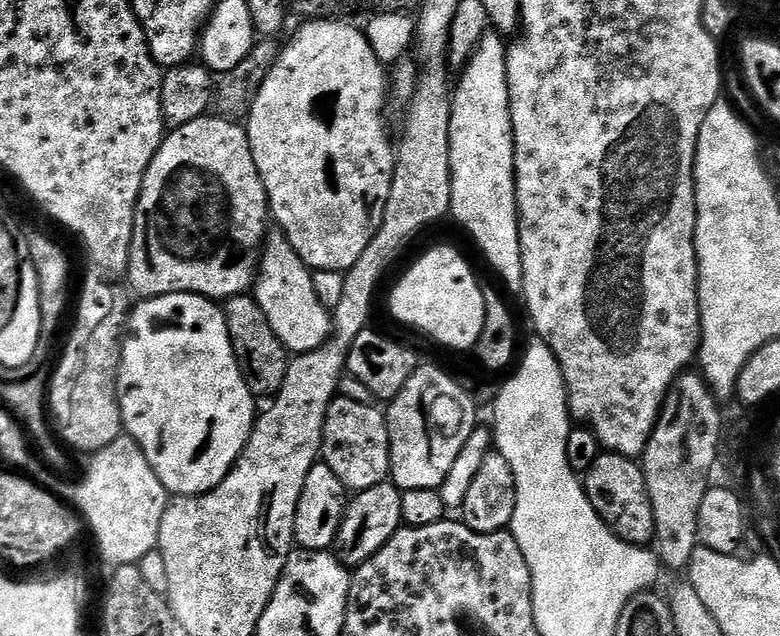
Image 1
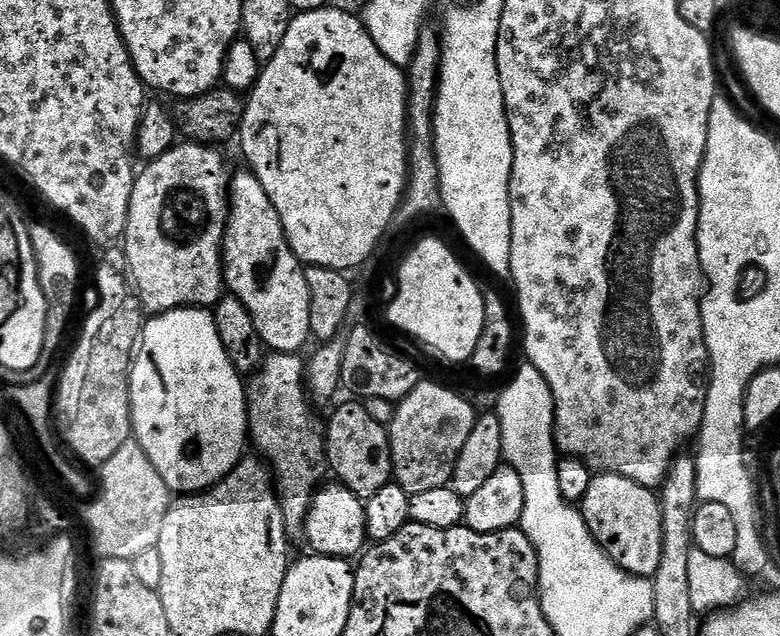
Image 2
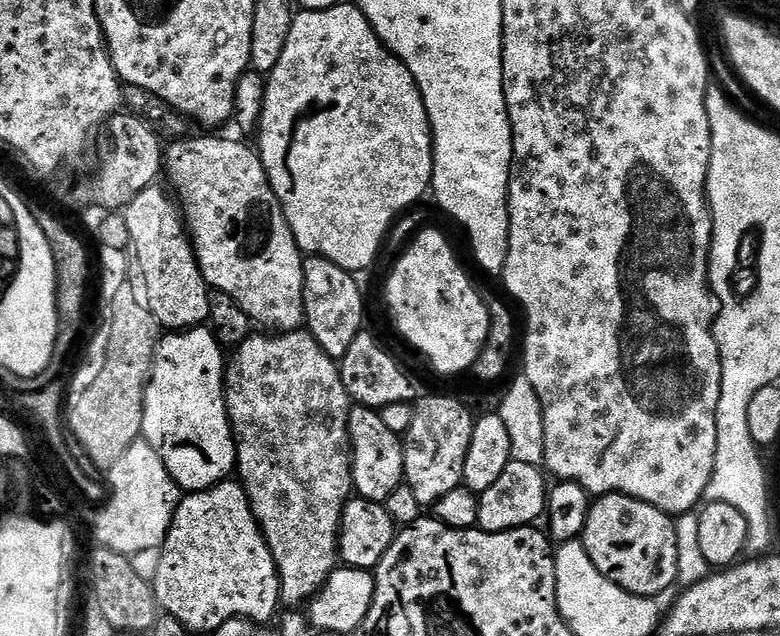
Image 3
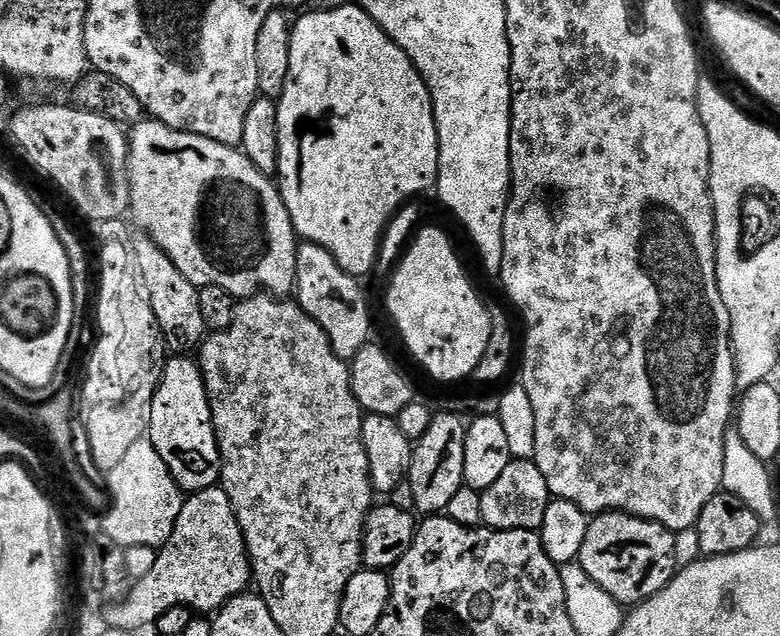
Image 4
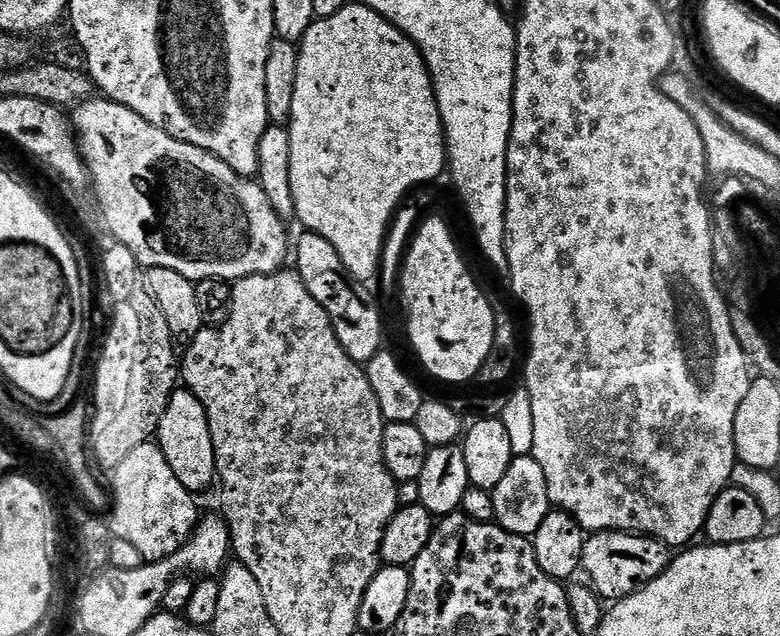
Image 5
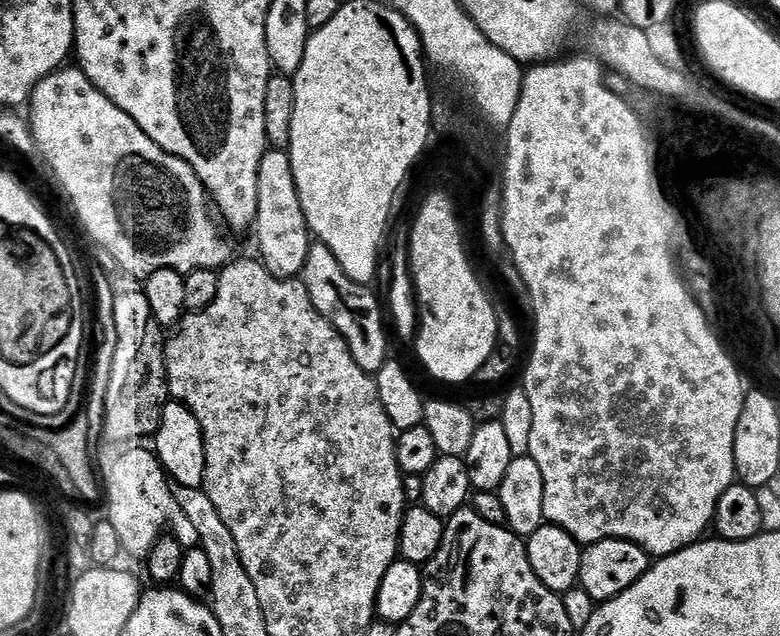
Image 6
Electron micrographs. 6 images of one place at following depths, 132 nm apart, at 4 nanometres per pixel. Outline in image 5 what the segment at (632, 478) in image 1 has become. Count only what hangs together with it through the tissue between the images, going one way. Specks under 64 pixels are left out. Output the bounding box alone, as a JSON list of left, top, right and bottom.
[583,532,670,602]

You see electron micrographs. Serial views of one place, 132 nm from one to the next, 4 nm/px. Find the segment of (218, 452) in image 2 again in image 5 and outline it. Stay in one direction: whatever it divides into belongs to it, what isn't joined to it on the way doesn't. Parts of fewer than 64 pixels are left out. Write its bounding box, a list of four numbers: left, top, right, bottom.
[158,390,216,494]

